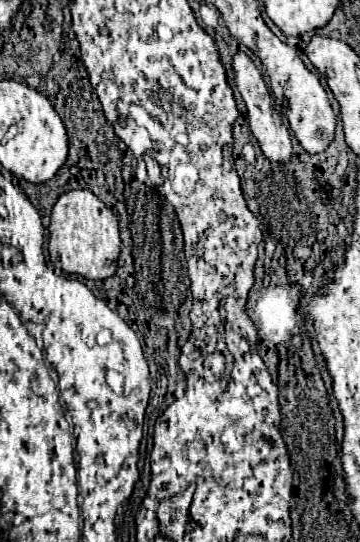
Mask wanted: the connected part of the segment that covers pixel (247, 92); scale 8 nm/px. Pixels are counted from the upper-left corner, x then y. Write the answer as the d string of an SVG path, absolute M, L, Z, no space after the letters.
M241 51L233 55L233 79L235 79L235 85L237 85L241 97L243 97L245 105L247 105L249 127L251 127L253 137L259 141L259 147L261 147L263 155L269 161L289 161L289 157L291 157L291 137L289 137L289 131L287 131L287 127L283 127L283 119L275 111L273 95L269 93L269 89L267 89L267 85L263 81L261 71Z

